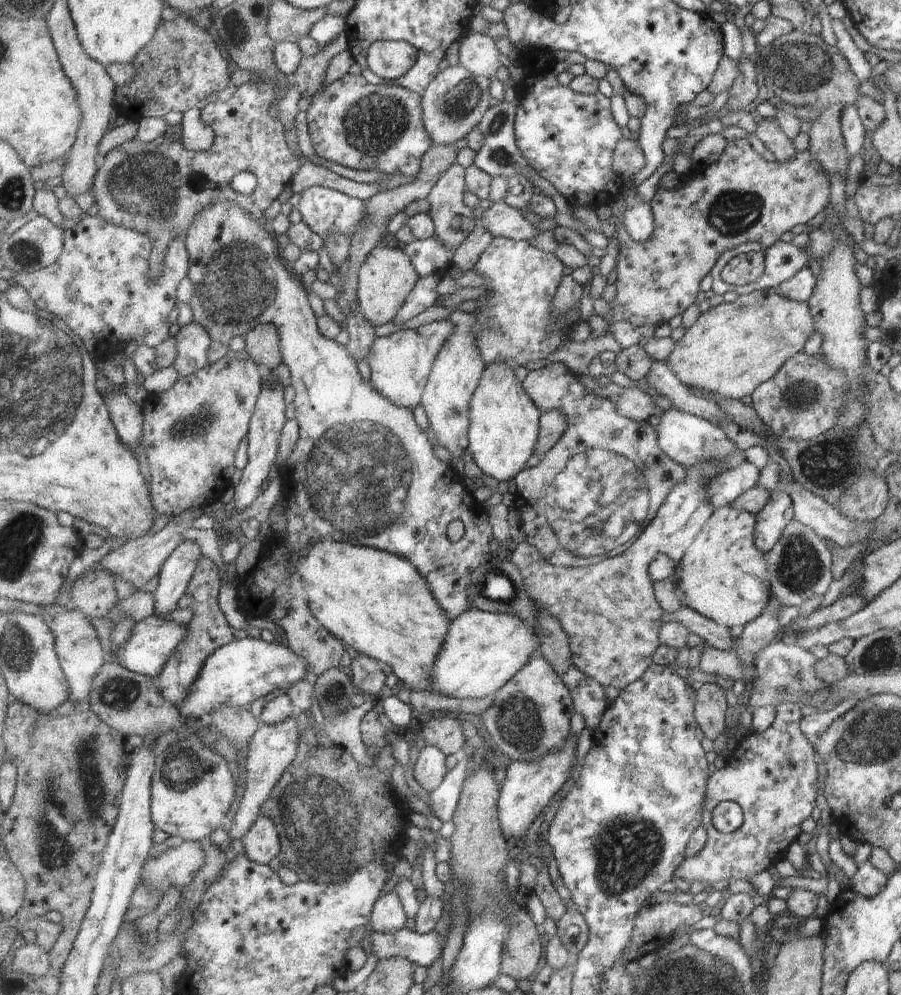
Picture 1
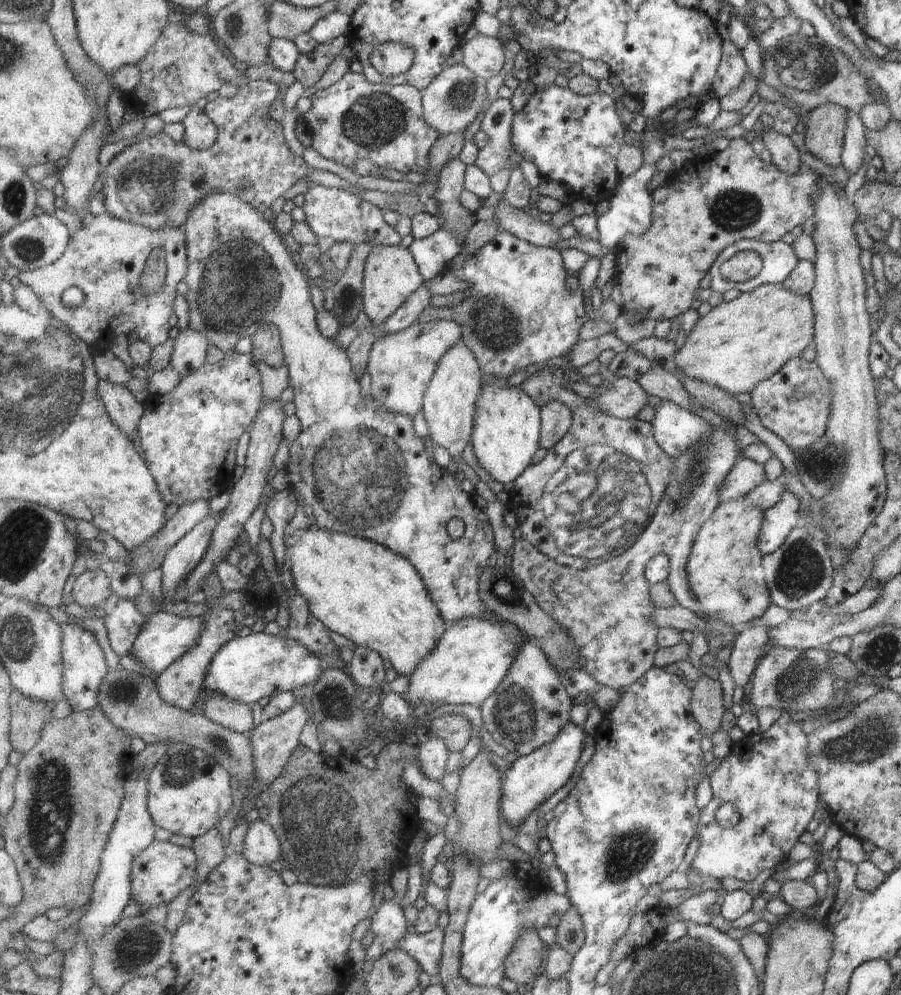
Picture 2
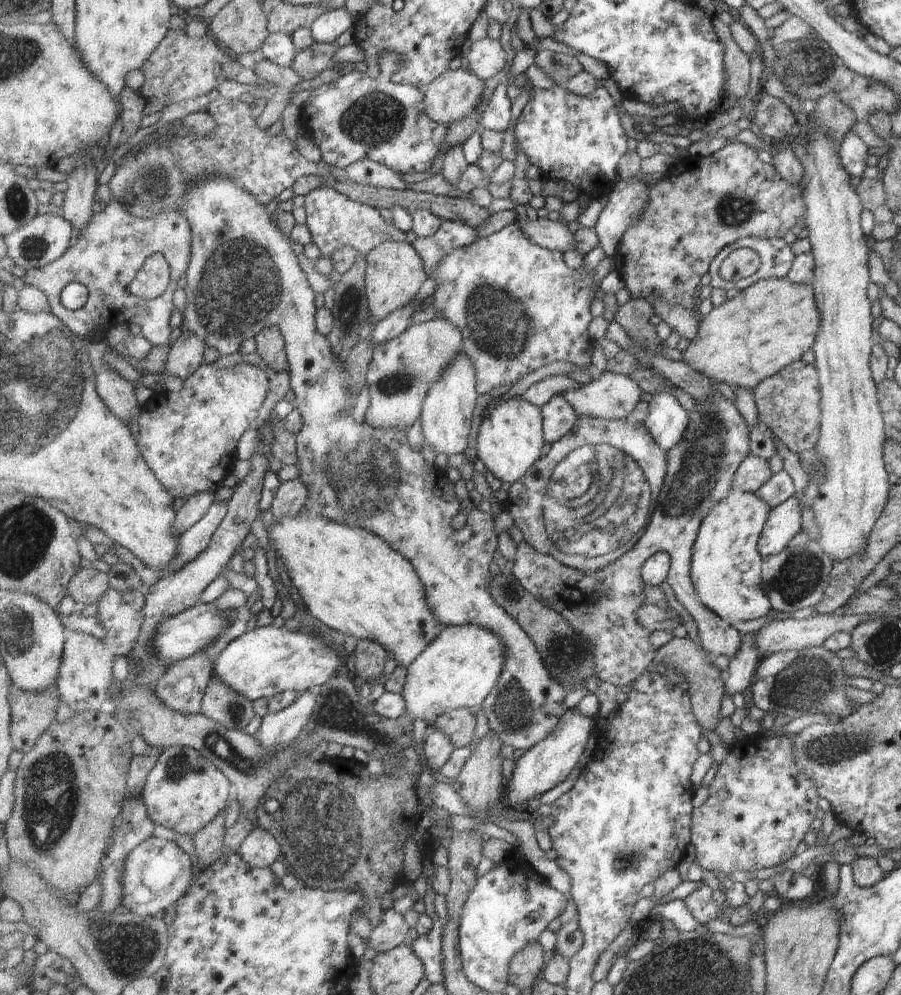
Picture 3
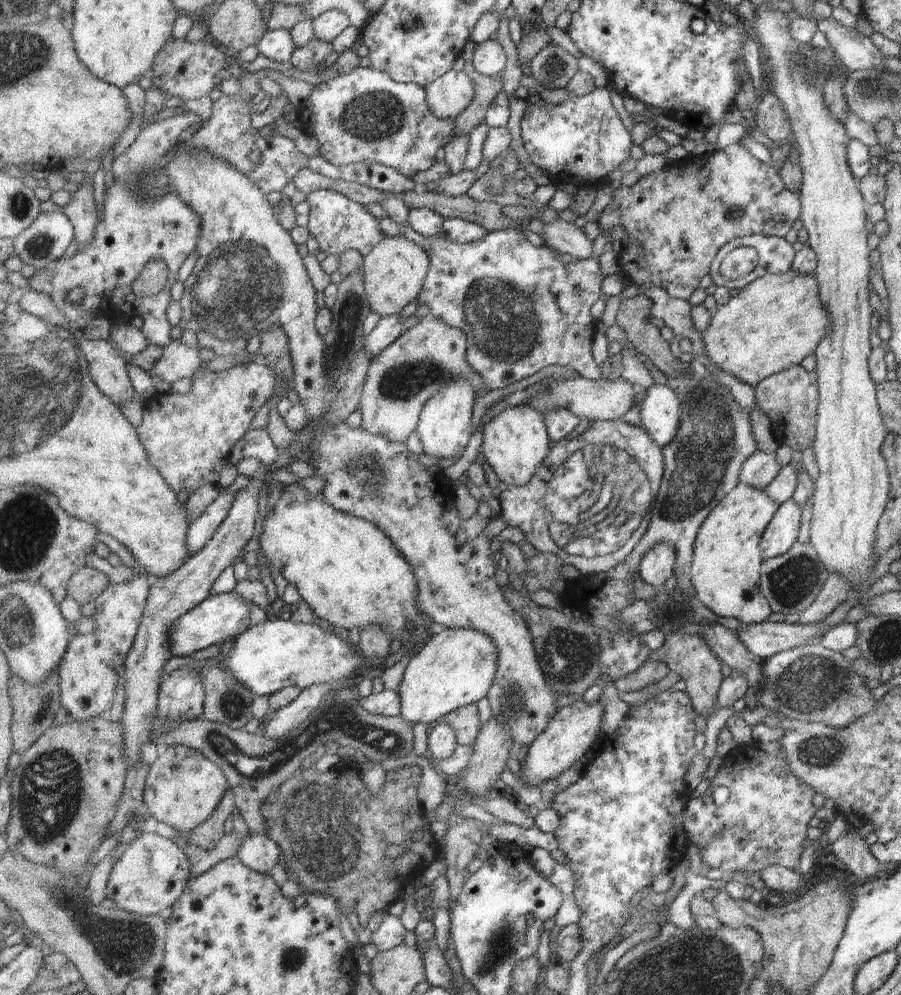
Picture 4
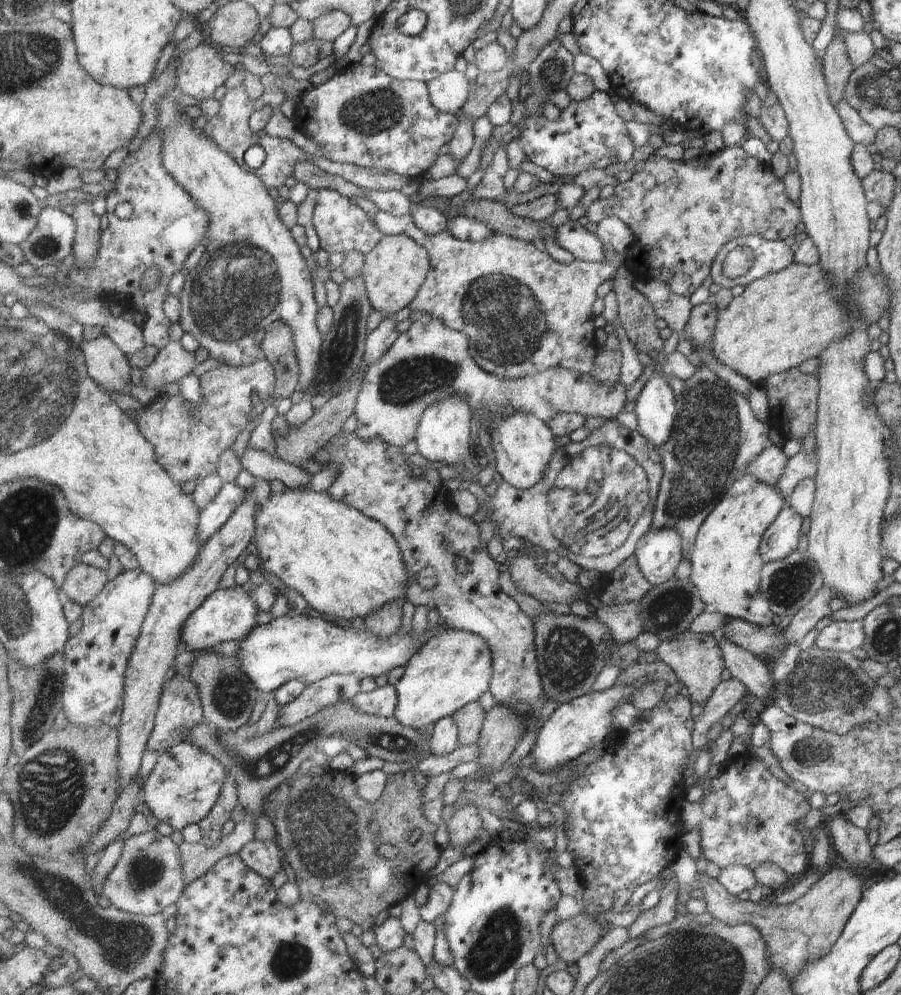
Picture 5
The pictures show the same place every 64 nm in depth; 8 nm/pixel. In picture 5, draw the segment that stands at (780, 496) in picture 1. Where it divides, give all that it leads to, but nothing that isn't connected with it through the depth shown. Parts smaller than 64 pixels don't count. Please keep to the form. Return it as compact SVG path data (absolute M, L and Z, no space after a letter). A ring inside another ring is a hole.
M785 506L765 532L760 542L760 558L763 564L777 562L797 550L802 519Z

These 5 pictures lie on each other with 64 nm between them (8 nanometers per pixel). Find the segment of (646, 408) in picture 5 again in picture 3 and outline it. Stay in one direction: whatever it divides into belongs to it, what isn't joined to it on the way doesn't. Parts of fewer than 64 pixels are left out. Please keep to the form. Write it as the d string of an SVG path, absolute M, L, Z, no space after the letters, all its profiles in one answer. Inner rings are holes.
M663 386L653 392L648 401L645 426L666 453L685 439L689 427L689 411L685 410L672 392Z

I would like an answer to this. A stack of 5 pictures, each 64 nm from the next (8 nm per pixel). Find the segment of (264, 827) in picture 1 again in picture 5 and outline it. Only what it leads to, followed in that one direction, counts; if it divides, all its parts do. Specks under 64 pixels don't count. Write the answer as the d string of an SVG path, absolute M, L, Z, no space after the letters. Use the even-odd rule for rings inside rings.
M255 840L247 844L238 855L248 868L257 872L260 876L271 880L277 876L281 868L282 850L275 842Z

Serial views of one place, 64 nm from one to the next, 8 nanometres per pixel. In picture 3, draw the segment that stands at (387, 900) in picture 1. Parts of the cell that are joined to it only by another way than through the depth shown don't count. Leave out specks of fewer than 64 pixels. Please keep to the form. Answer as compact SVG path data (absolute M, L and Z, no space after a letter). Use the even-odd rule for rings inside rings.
M393 908L382 911L380 921L372 929L367 941L370 948L373 948L379 954L404 945L405 940L407 940L407 934L409 934L409 926L407 926L407 922L403 917L403 914L399 914Z

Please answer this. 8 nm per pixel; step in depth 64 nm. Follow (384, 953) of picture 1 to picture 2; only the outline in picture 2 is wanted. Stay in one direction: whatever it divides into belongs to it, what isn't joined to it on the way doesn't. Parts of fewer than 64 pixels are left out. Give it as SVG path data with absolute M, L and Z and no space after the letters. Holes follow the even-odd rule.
M437 928L428 934L409 932L399 942L398 949L403 948L409 952L429 976L441 972L443 957L444 930Z

